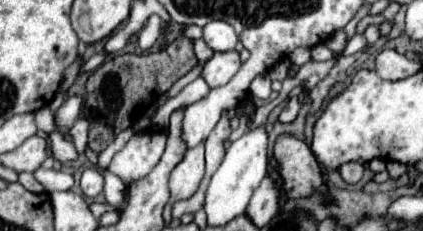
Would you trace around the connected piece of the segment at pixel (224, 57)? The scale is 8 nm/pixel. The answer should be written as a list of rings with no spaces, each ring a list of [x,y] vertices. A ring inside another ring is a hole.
[[[231,50],[231,52],[217,52],[203,66],[201,76],[205,78],[205,82],[207,82],[209,88],[217,88],[217,86],[227,84],[231,80],[231,76],[237,74],[239,66],[241,66],[239,52],[235,52],[235,50]]]

